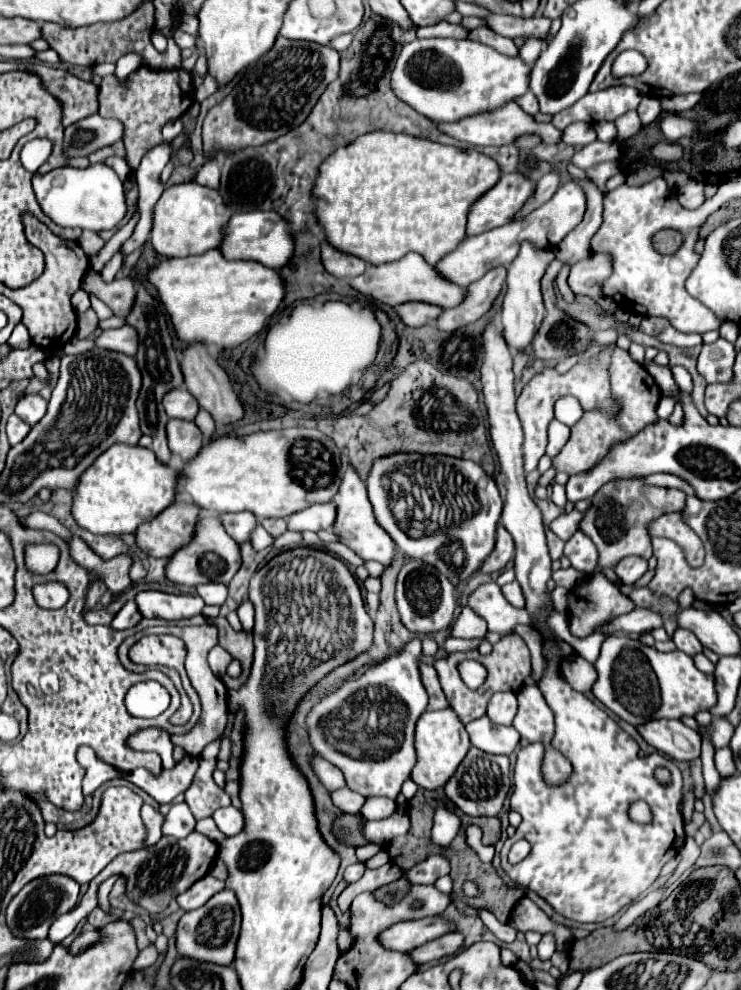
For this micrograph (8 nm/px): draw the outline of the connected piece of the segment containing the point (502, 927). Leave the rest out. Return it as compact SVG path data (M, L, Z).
M480 910L478 914L480 914L480 920L484 922L484 926L486 926L486 928L488 928L500 942L514 942L514 938L516 938L516 930L514 930L512 926L498 922L498 920L496 920L490 912L486 912L486 910Z

